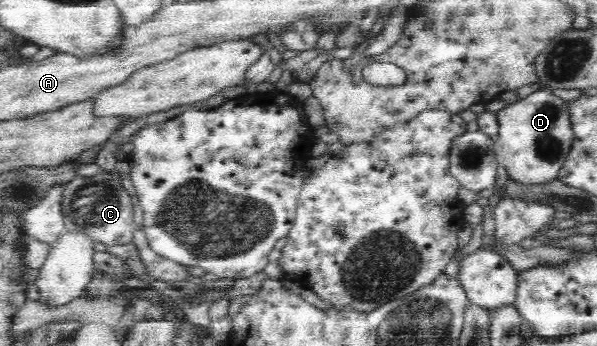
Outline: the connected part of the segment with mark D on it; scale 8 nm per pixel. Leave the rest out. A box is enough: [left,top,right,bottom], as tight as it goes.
[496,88,574,184]

